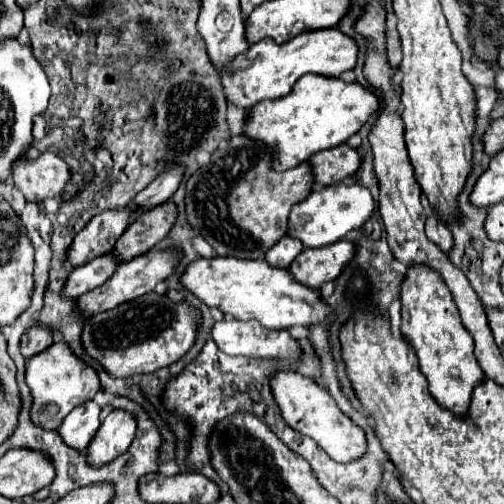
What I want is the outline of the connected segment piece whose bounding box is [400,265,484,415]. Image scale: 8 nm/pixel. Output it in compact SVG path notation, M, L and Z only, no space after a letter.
M412 265L408 267L406 279L402 281L402 335L410 347L414 347L418 357L418 367L428 379L430 393L440 403L440 407L466 415L470 409L472 389L484 381L484 373L474 357L474 339L464 329L458 307L452 301L440 275L428 267Z

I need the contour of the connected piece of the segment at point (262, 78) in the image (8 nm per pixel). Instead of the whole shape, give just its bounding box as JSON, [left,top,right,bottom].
[222,27,358,109]

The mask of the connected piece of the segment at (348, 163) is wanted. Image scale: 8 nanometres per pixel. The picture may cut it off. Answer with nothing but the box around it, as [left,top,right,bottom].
[310,143,362,185]

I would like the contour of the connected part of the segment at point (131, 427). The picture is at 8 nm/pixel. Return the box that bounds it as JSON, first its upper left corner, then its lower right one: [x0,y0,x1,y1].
[88,409,136,467]

